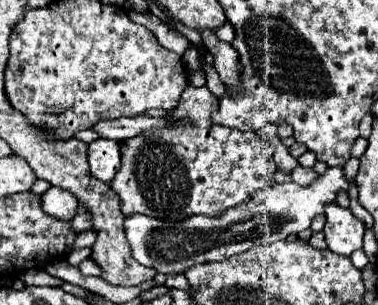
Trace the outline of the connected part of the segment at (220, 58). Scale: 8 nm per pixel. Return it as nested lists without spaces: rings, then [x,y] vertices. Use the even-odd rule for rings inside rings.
[[[201,30],[201,38],[203,38],[205,48],[215,58],[213,66],[215,66],[219,78],[223,80],[223,84],[229,84],[229,86],[237,84],[237,80],[239,80],[239,56],[233,50],[233,46],[227,42],[221,42],[213,30]]]

